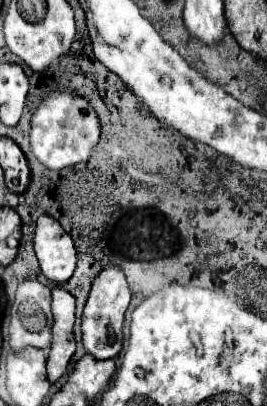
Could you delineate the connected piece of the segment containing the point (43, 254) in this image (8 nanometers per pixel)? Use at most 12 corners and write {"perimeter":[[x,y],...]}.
{"perimeter":[[52,218],[36,222],[42,274],[64,284],[76,268],[72,236]]}

